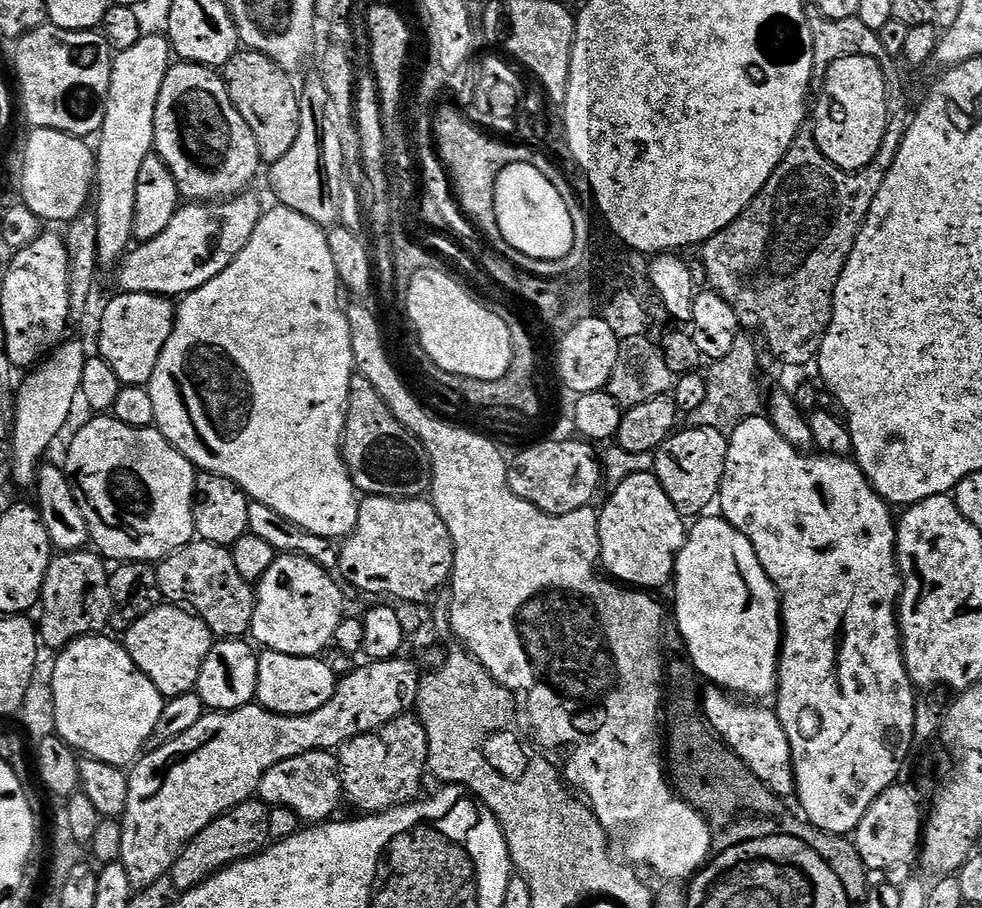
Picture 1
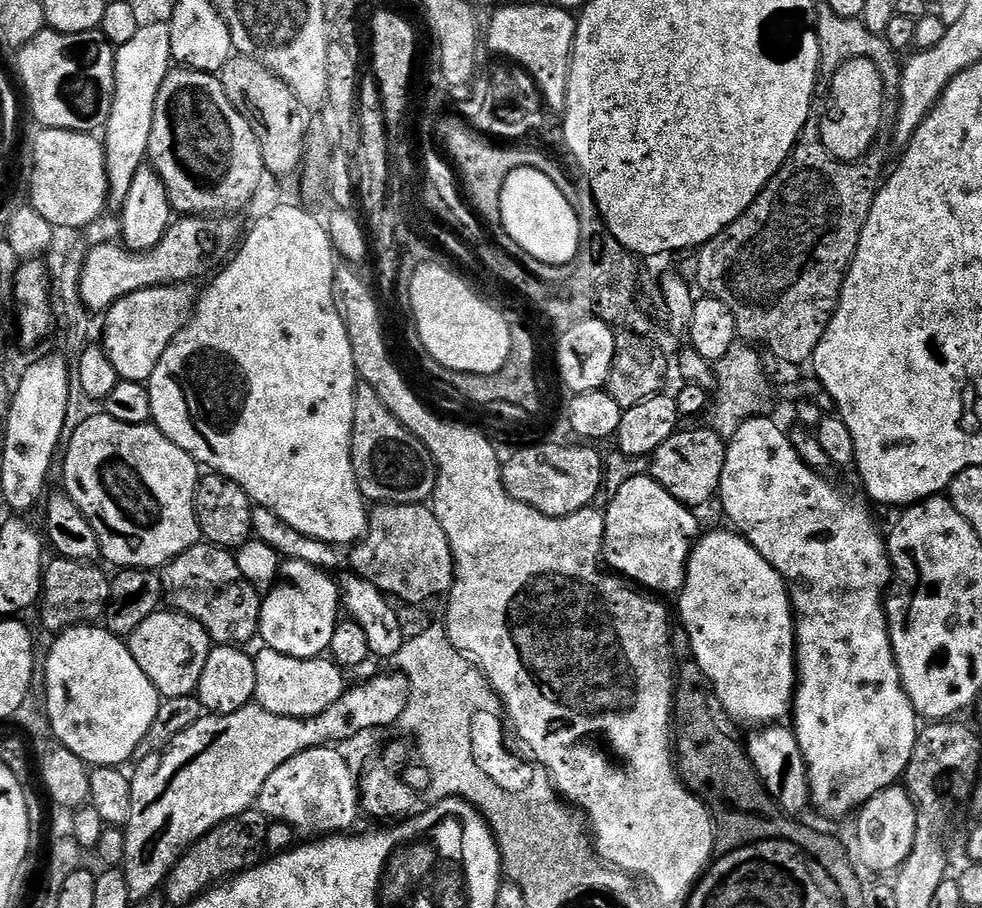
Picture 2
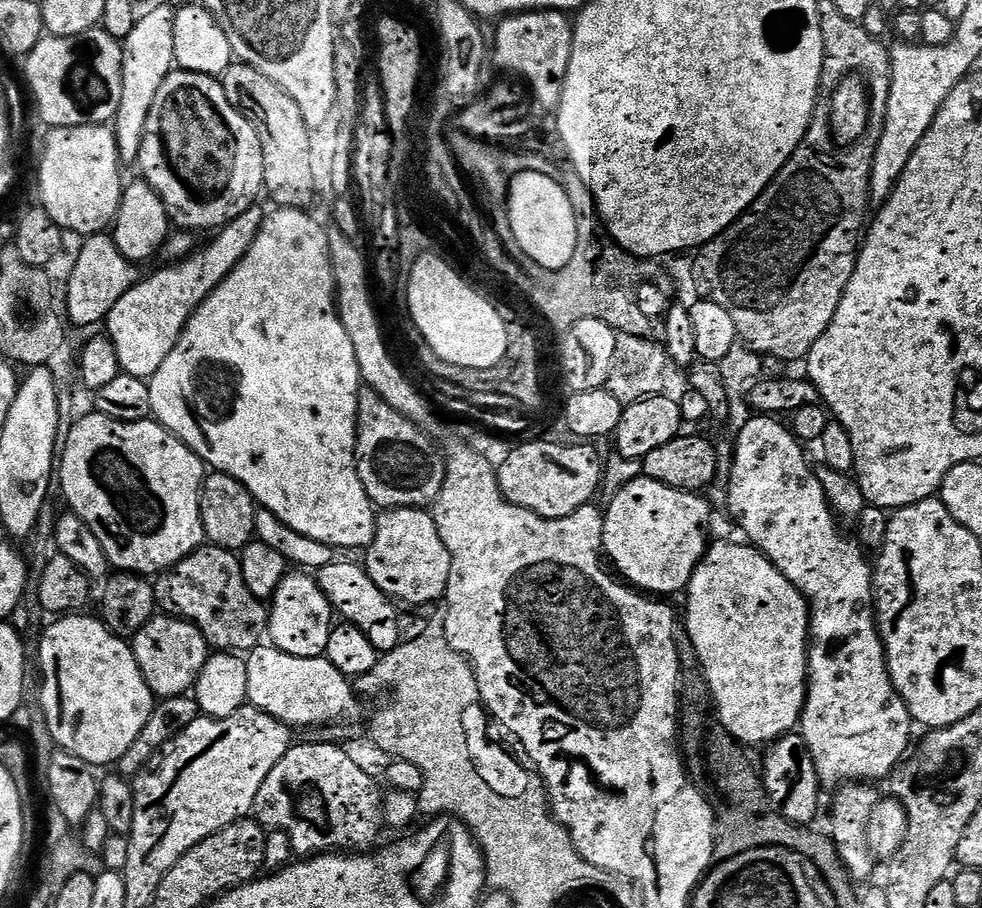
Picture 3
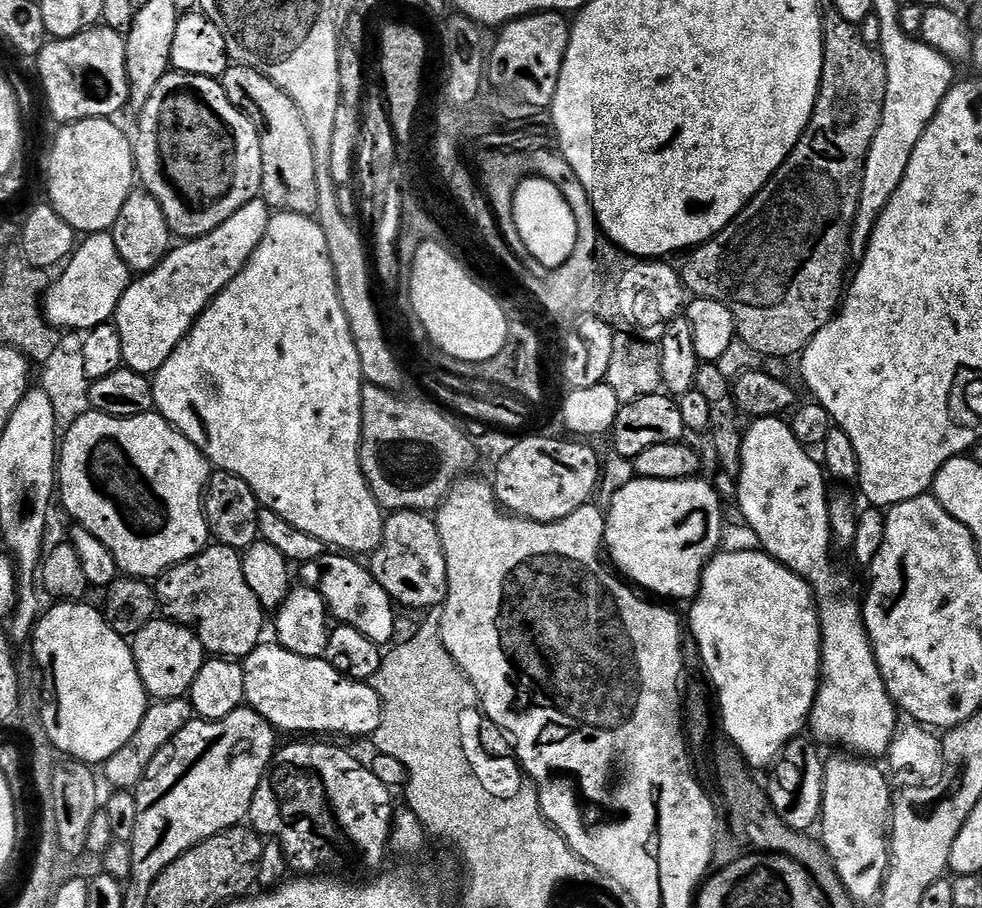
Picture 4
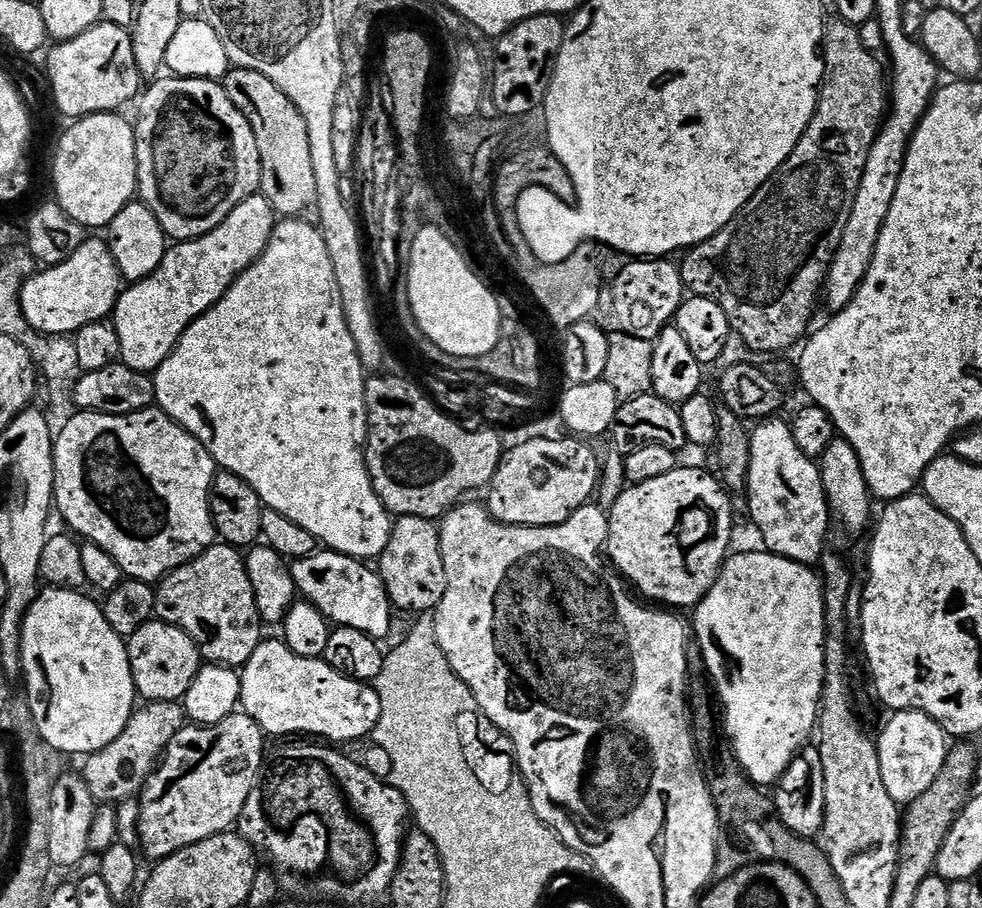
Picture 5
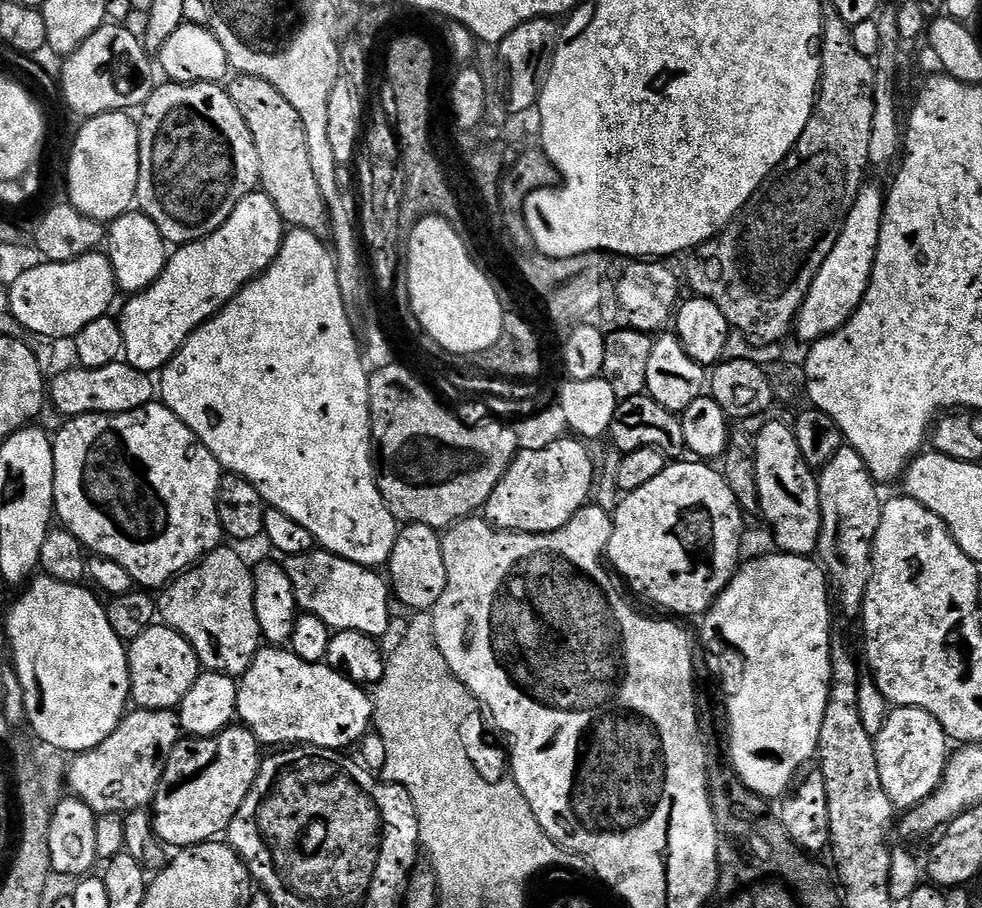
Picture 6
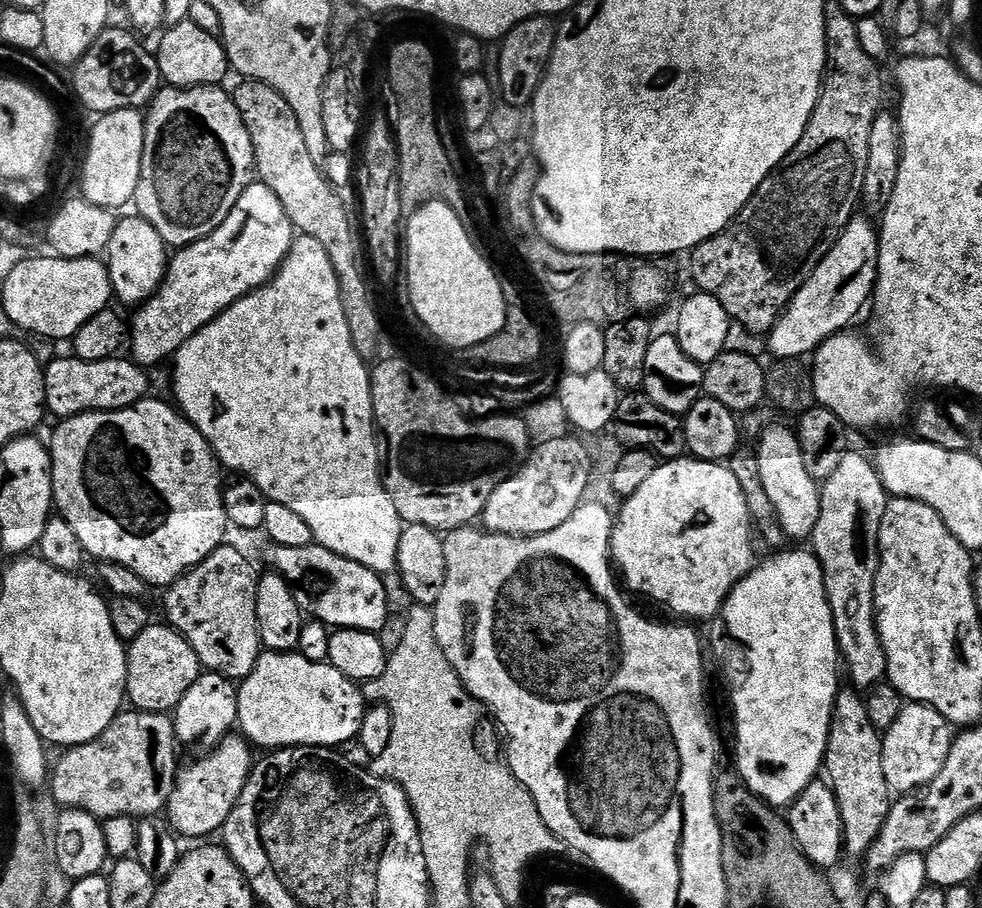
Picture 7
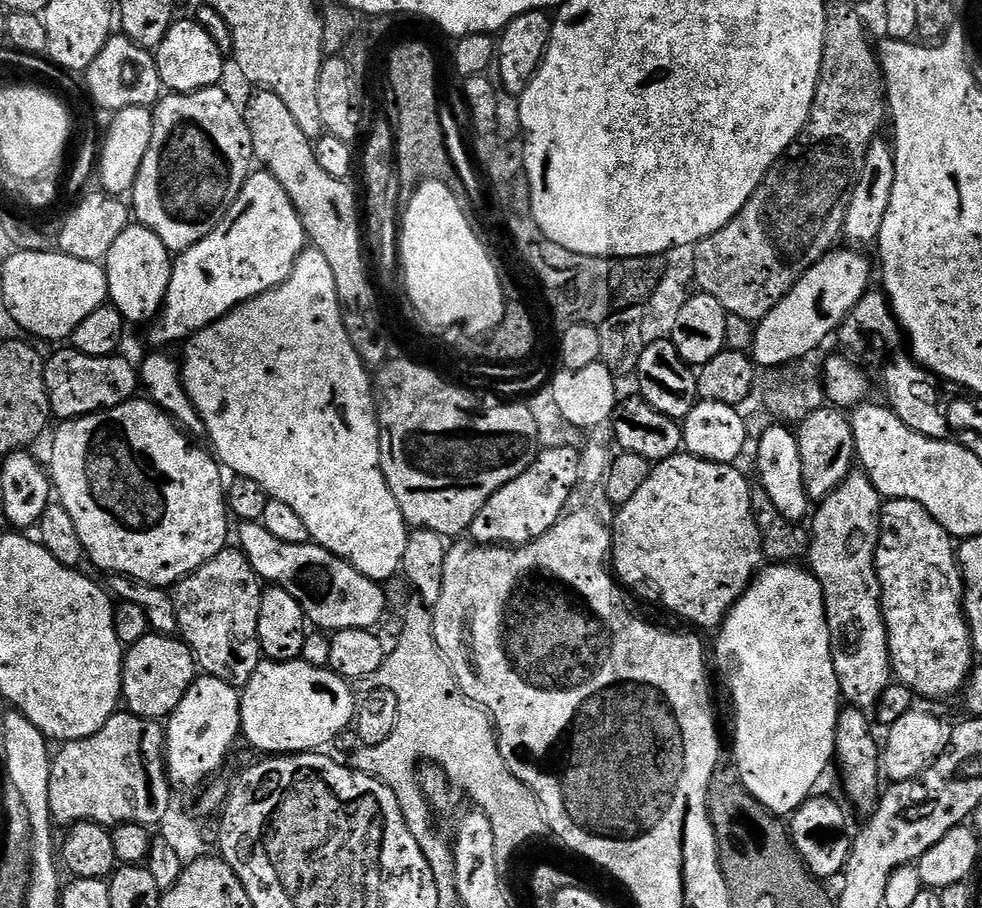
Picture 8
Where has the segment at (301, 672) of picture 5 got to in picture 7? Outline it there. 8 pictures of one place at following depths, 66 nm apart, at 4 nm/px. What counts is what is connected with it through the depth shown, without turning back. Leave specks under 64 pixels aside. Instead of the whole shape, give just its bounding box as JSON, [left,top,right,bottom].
[238,651,365,750]

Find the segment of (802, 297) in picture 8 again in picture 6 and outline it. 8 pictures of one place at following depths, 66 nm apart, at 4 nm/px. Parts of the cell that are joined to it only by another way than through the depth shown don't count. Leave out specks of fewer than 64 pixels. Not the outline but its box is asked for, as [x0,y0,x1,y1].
[794,186,885,342]

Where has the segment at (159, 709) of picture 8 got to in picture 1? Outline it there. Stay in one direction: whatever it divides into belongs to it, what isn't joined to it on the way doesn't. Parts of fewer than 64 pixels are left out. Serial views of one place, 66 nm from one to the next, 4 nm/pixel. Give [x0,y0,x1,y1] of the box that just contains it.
[122,602,214,698]

